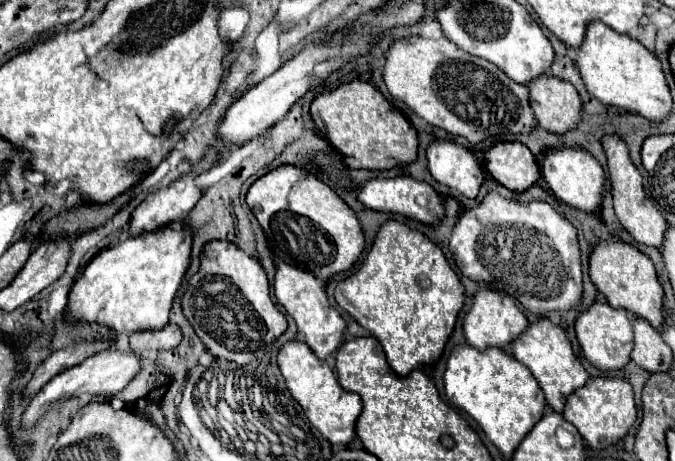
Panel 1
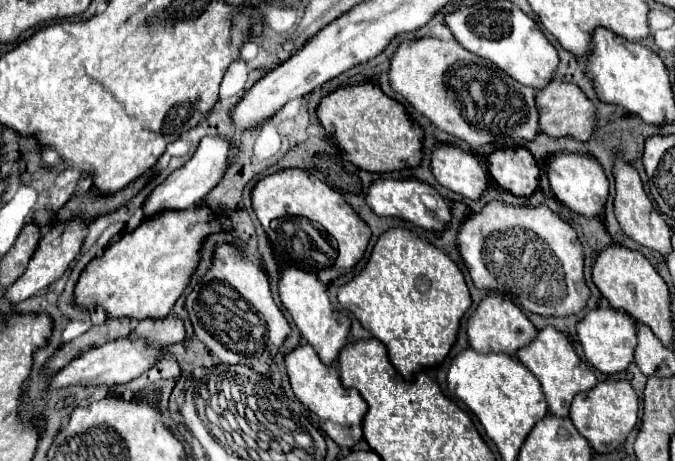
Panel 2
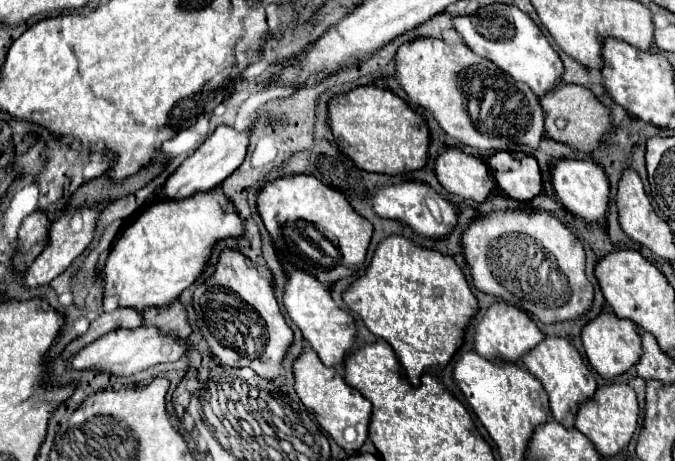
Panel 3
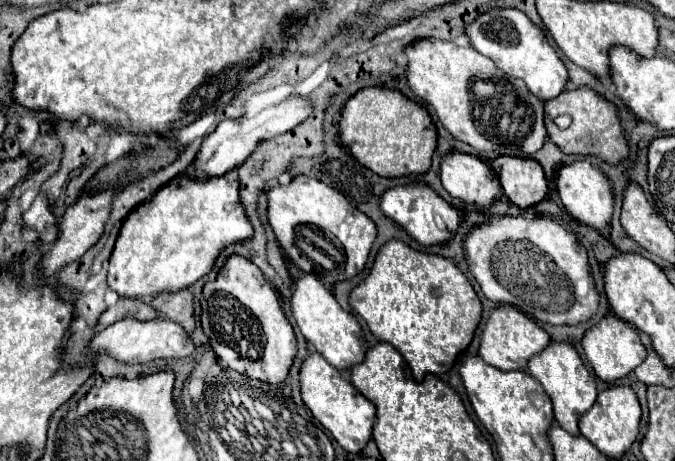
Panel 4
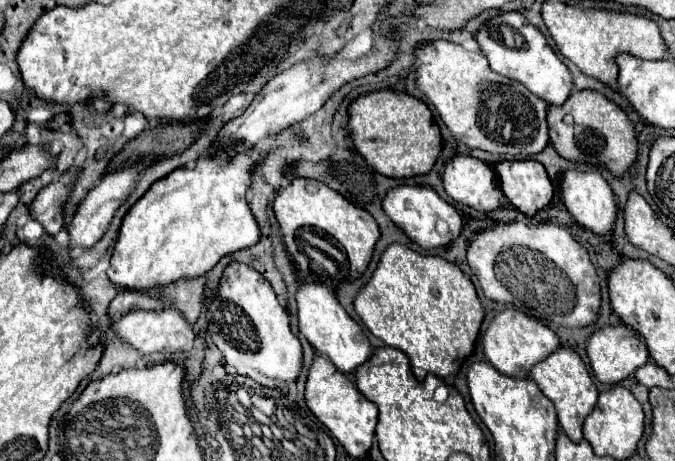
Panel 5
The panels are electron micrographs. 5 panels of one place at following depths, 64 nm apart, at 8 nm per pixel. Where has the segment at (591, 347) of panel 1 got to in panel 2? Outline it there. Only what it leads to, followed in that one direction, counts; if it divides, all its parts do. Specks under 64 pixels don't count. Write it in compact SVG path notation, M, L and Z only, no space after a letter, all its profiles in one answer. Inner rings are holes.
M594 308L590 310L576 326L578 340L584 348L586 360L604 374L624 372L632 362L632 354L636 348L636 322L622 310L614 308Z

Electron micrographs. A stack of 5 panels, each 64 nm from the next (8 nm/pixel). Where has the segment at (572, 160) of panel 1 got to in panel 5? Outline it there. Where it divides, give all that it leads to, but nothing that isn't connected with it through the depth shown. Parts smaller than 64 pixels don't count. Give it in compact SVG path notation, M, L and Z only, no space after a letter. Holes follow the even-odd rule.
M566 170L562 174L560 192L564 206L580 226L596 234L608 234L612 230L612 224L616 220L616 198L608 182L596 170Z

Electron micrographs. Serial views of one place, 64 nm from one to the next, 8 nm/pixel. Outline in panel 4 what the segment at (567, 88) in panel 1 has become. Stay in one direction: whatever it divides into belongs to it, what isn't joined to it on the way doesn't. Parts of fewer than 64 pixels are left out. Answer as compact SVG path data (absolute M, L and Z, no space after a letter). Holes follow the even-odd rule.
M574 88L574 90L562 90L560 96L544 102L546 110L546 130L548 138L566 154L584 154L584 156L600 156L602 160L616 164L624 156L628 156L628 146L624 138L624 130L618 120L616 106L608 100L600 98L592 88ZM560 114L568 114L572 118L570 128L560 130L554 124L554 118Z

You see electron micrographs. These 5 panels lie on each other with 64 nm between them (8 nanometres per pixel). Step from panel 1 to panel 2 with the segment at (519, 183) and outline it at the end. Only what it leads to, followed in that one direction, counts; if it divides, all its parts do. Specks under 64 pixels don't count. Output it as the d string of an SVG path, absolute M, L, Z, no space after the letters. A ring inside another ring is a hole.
M500 148L488 156L494 182L514 196L530 196L538 188L540 168L526 148Z

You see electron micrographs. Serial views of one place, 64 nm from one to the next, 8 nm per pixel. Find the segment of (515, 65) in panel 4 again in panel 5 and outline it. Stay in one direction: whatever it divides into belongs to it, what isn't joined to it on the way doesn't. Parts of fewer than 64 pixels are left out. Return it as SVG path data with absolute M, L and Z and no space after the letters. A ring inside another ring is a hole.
M504 12L482 24L474 34L482 54L498 74L522 82L530 92L546 100L548 104L562 104L572 90L572 74L564 62L554 54L544 34L532 26L522 12Z

